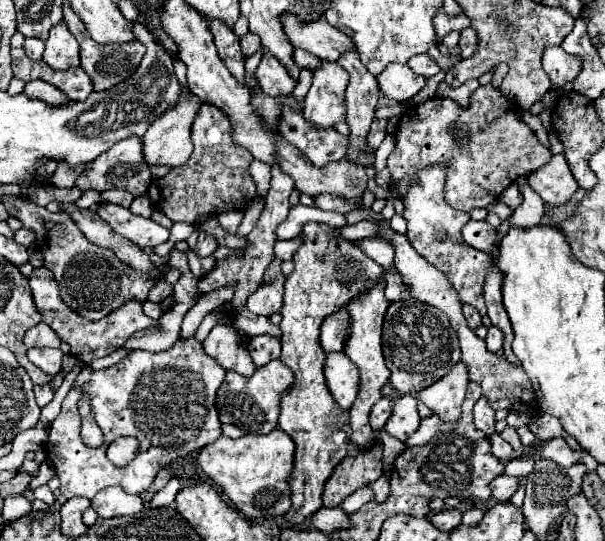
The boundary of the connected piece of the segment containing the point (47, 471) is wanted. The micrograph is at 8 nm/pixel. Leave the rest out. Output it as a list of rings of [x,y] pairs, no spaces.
[[[43,461],[41,467],[39,467],[37,477],[33,477],[33,481],[29,483],[29,487],[31,487],[31,489],[37,489],[39,485],[47,485],[47,481],[49,481],[51,477],[55,477],[55,471],[53,471],[53,467],[51,467],[47,461]]]

